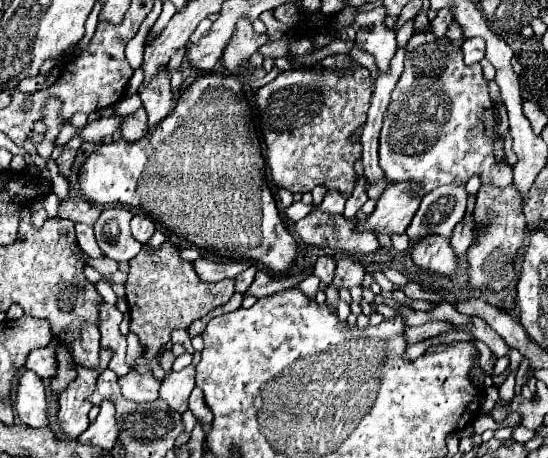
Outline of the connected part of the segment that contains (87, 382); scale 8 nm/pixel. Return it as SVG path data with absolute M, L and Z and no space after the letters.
M102 350L98 368L82 368L78 364L76 380L72 384L68 384L66 392L58 400L58 404L60 404L58 426L60 426L62 434L66 434L70 440L76 440L76 436L80 436L80 432L84 432L90 424L88 412L90 412L92 404L88 398L92 396L92 392L96 388L98 374L108 368L110 356L112 356L110 350Z

